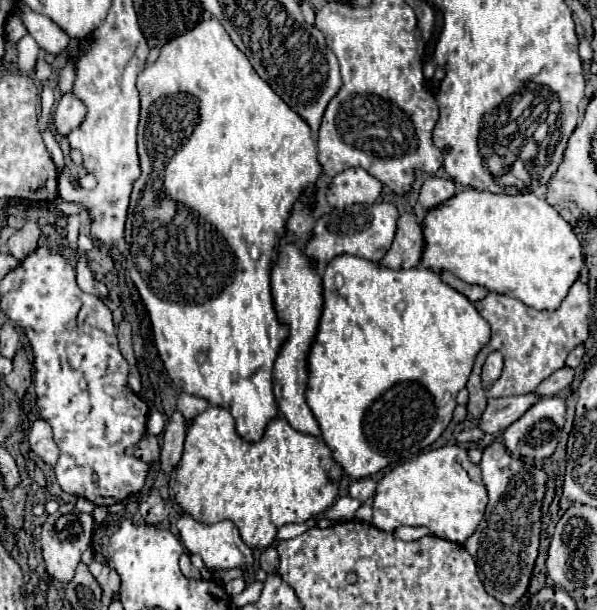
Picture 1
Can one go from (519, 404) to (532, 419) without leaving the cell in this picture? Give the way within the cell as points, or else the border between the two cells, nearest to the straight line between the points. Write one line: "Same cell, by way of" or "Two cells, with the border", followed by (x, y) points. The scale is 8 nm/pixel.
Two cells, with the border (500, 436), (501, 432), (510, 427), (514, 421), (520, 419), (541, 398)

